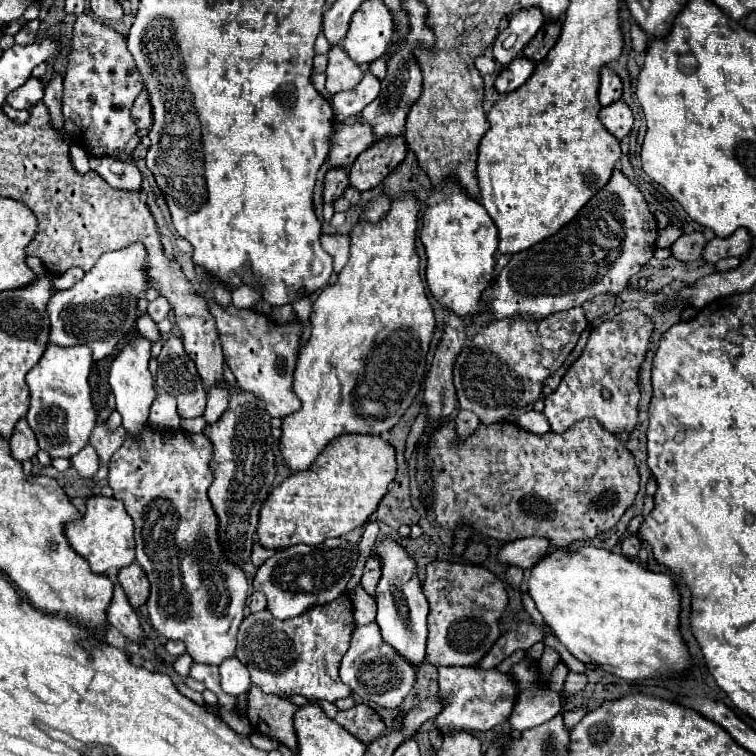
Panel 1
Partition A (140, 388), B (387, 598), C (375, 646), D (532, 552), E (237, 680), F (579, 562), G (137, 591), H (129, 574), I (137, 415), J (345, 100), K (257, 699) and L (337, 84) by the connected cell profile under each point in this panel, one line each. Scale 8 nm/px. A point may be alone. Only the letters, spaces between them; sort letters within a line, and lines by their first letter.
A I
B
C
D
E
F
G H
J
K
L

